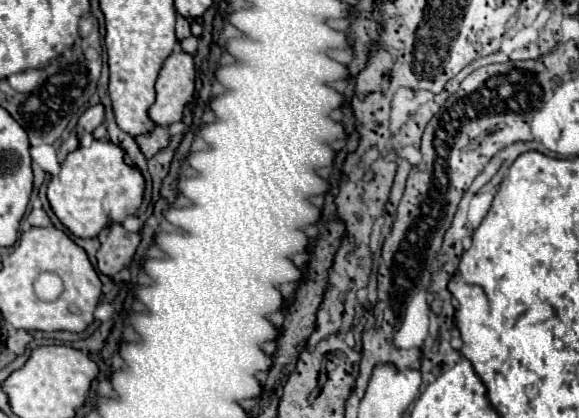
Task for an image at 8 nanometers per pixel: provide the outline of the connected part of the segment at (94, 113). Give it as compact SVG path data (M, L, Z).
M102 105L90 107L90 109L80 117L80 121L78 121L78 125L76 125L78 139L82 139L84 133L92 133L98 125L102 125L102 121L104 121L104 109L102 109Z

